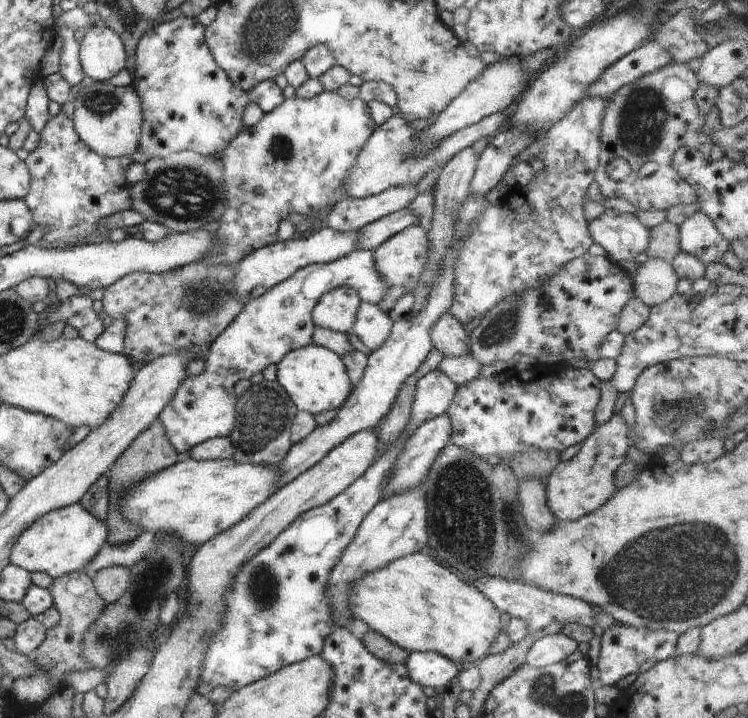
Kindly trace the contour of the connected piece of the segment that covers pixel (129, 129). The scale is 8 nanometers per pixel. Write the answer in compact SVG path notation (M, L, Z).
M87 80L75 98L72 115L75 131L90 150L105 157L131 156L138 149L144 126L142 101L132 85L119 87L107 81Z

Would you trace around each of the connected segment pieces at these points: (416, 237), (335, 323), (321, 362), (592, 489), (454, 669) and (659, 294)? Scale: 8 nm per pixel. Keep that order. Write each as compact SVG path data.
M412 224L412 226L404 228L402 232L392 235L373 251L376 270L387 284L386 294L382 296L382 300L377 304L382 312L389 313L404 294L416 290L418 278L424 272L424 266L426 266L428 260L428 253L429 240L427 232L419 224Z
M339 286L326 292L312 311L315 328L347 334L352 331L360 302L356 290L349 286Z
M312 344L291 350L277 364L277 381L289 394L298 411L312 415L337 409L346 402L353 386L343 360L329 348Z
M614 414L608 422L597 425L595 431L581 442L580 450L570 460L560 461L552 469L544 481L546 506L556 520L578 520L610 500L610 496L618 489L614 482L617 468L628 456L628 431L624 417Z
M432 651L411 652L405 665L414 682L438 691L446 689L461 669L453 660Z
M649 257L646 262L639 264L632 277L635 296L649 307L672 297L679 281L671 263L654 257Z

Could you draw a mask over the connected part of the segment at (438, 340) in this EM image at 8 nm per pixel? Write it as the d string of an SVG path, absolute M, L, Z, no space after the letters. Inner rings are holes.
M449 312L430 329L433 347L445 357L461 357L470 353L469 337L464 325Z

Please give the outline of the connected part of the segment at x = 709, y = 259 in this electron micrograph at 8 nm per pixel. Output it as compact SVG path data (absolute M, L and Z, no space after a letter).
M696 210L679 226L679 245L682 252L692 254L707 267L721 262L731 244L704 212Z

